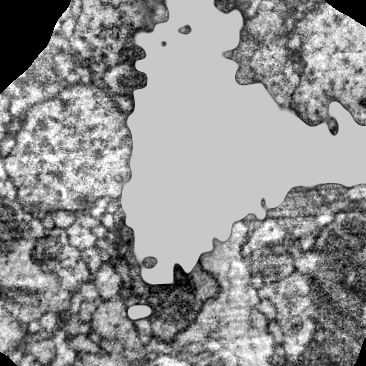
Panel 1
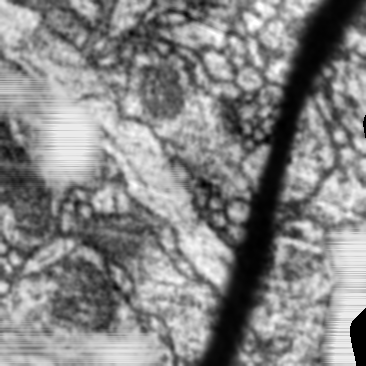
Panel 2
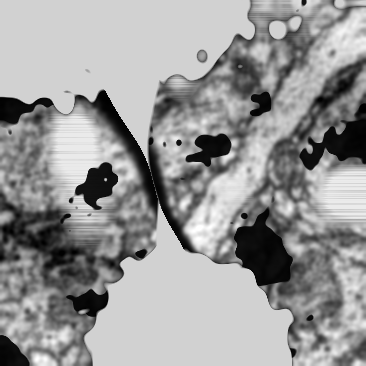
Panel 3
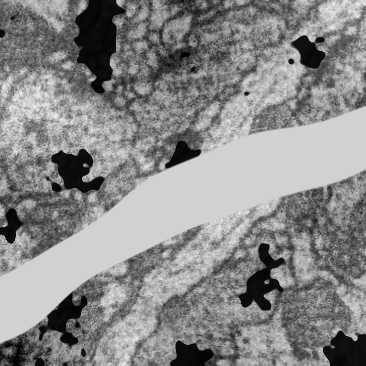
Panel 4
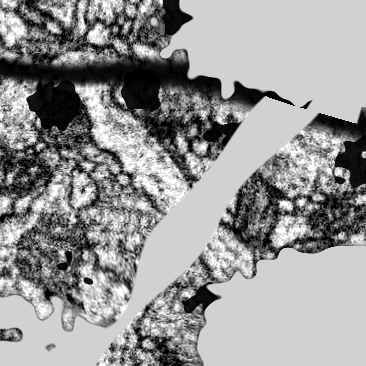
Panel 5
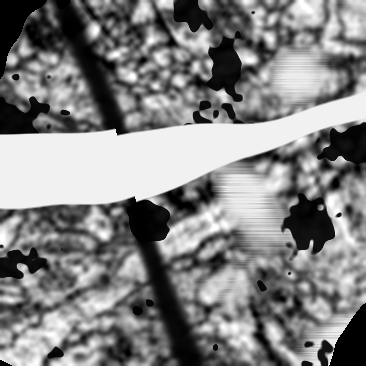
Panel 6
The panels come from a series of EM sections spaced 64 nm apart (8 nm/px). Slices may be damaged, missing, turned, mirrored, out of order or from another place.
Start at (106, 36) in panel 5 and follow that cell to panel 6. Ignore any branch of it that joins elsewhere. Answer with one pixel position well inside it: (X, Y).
(303, 39)

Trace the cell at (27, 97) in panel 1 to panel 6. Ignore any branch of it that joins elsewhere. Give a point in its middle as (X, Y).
(25, 84)

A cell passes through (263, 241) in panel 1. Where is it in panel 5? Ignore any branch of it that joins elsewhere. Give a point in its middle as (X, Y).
(35, 268)

